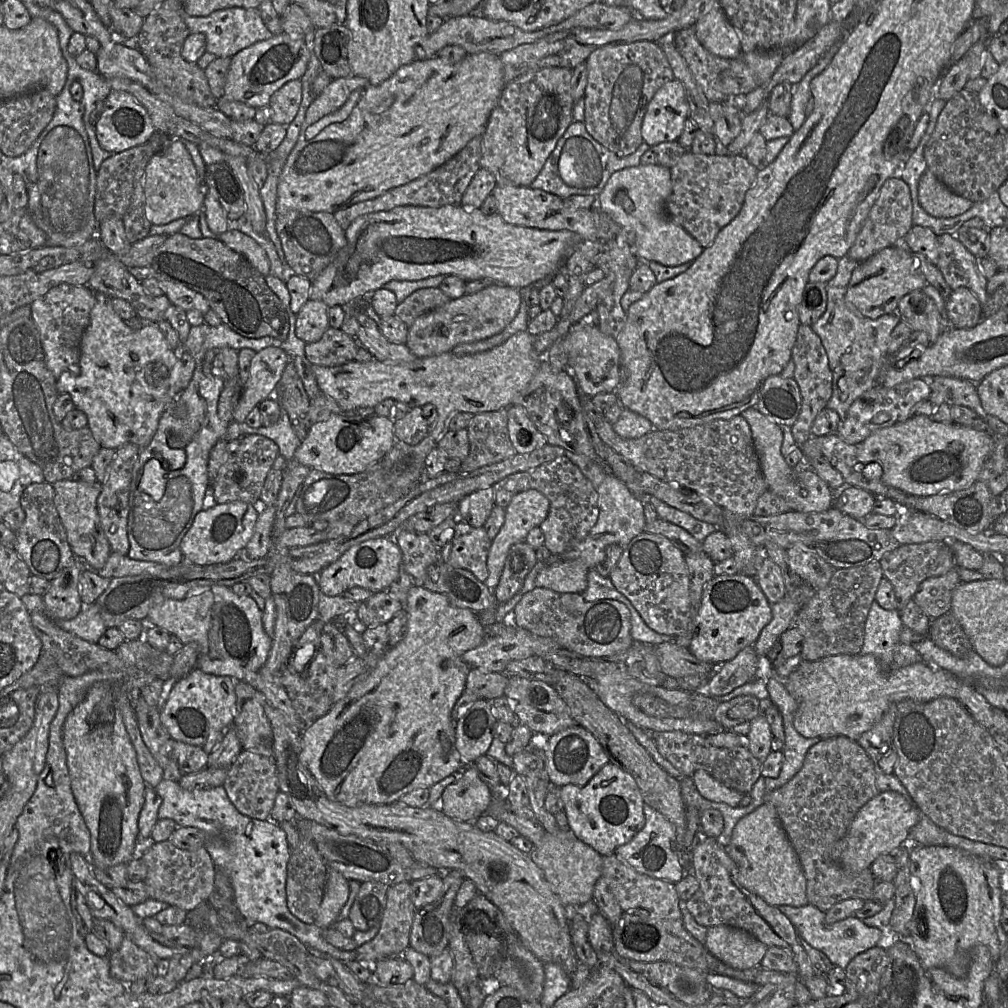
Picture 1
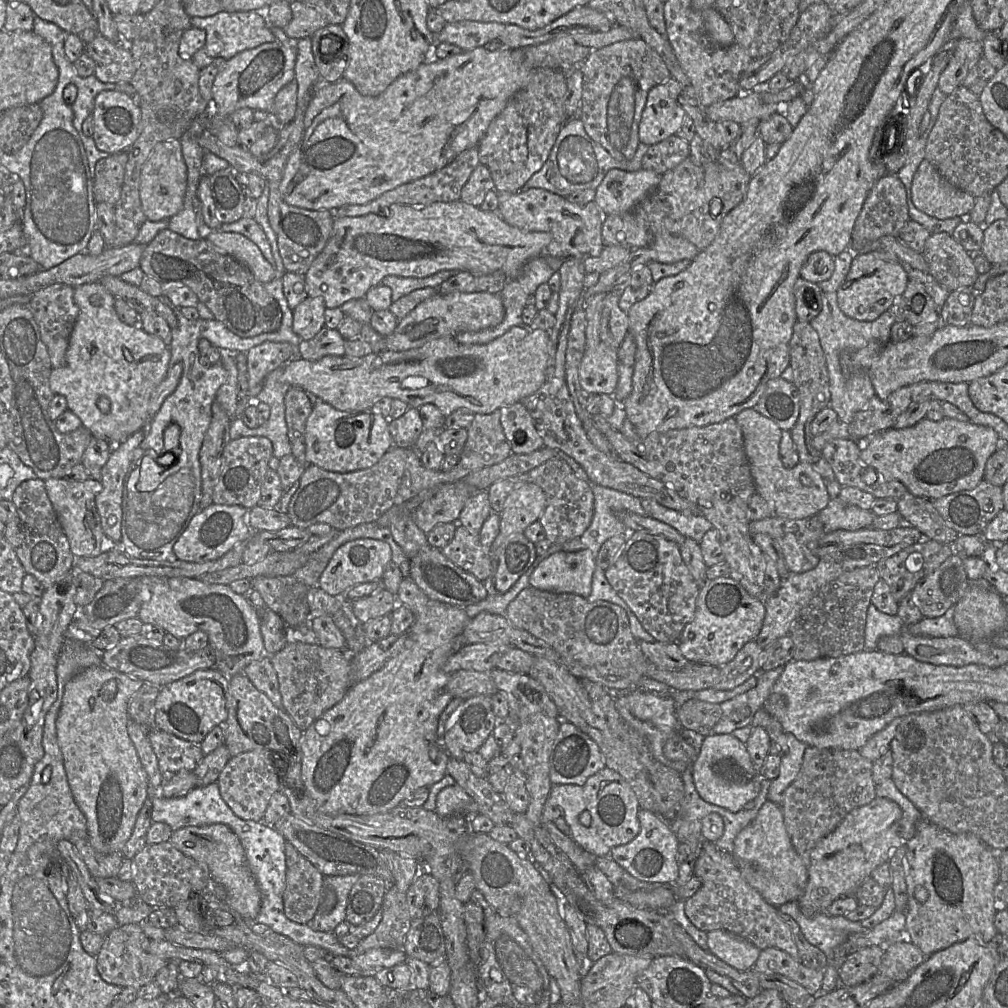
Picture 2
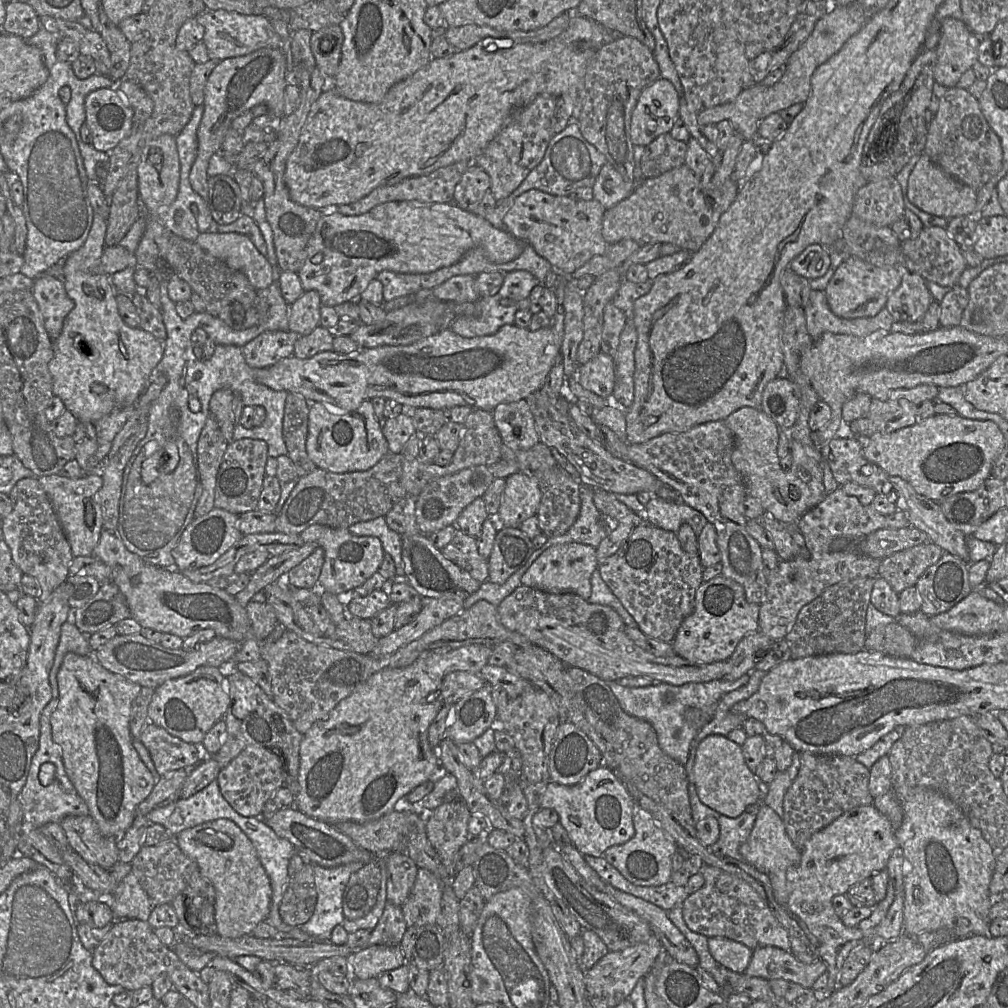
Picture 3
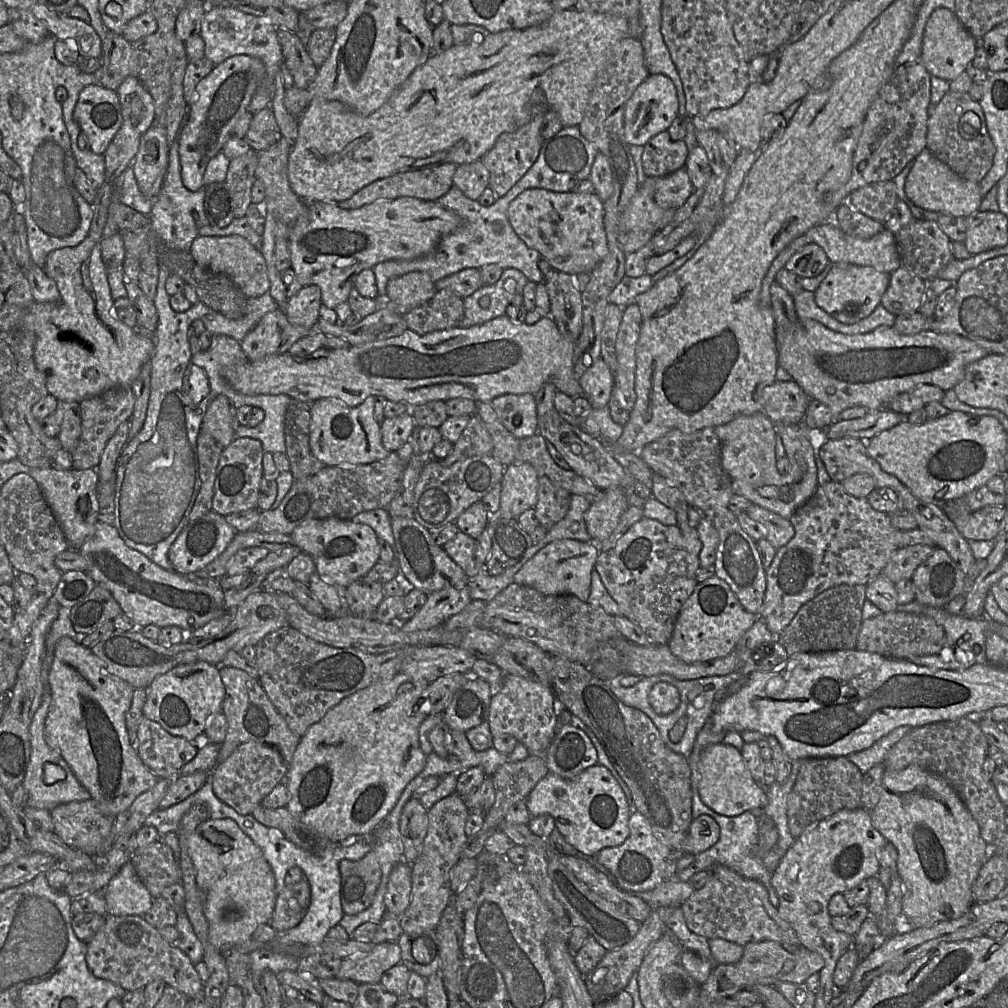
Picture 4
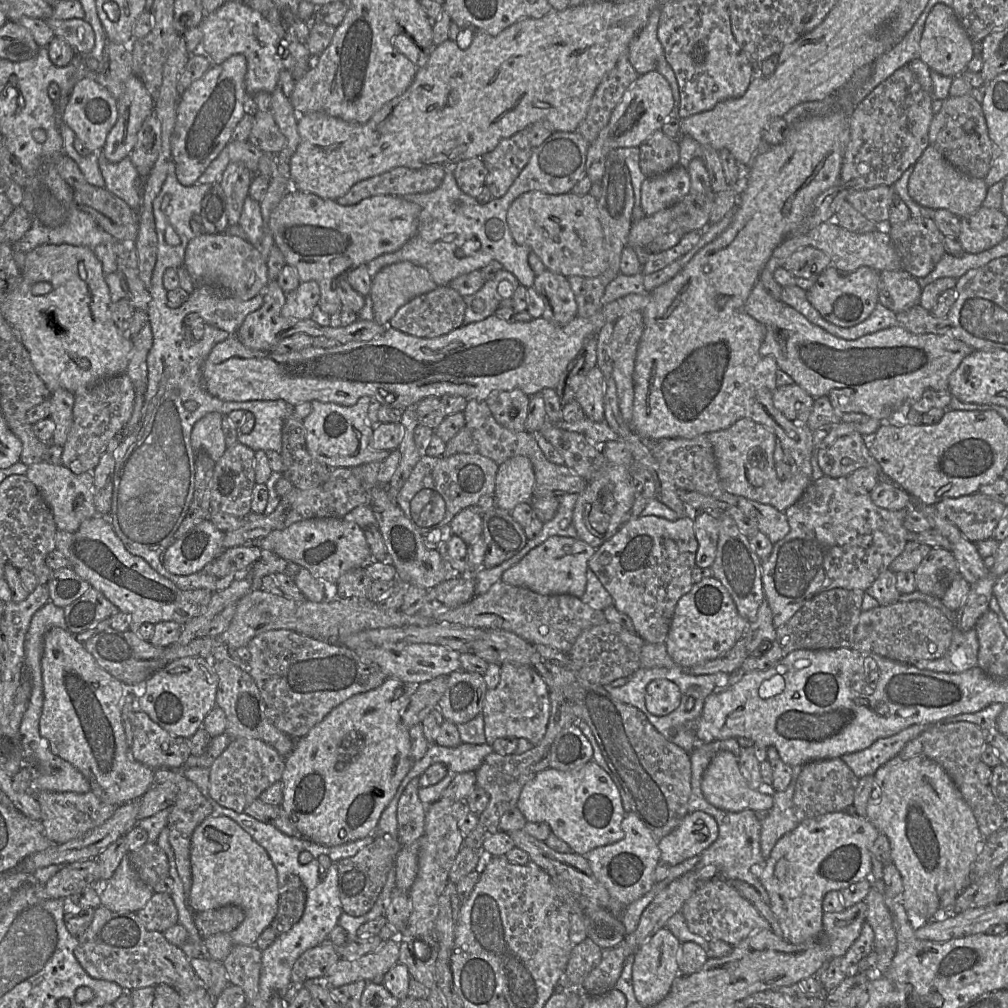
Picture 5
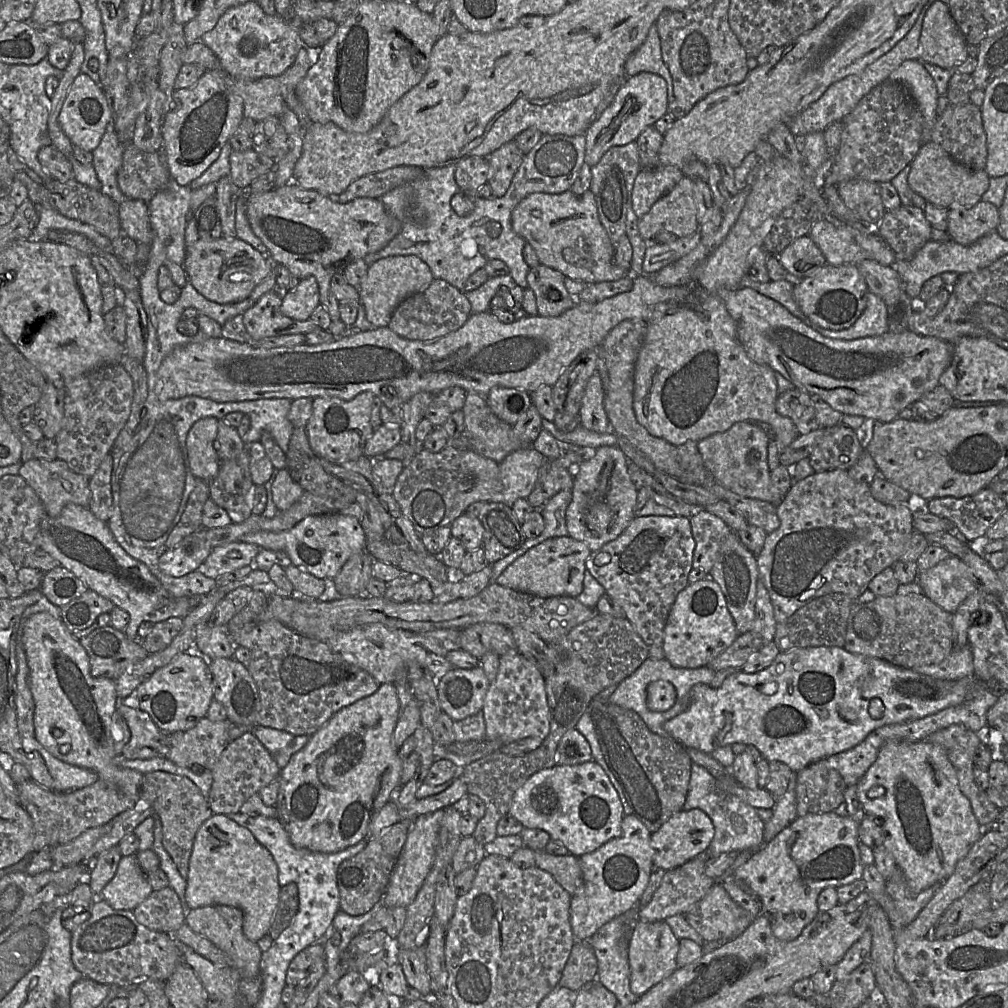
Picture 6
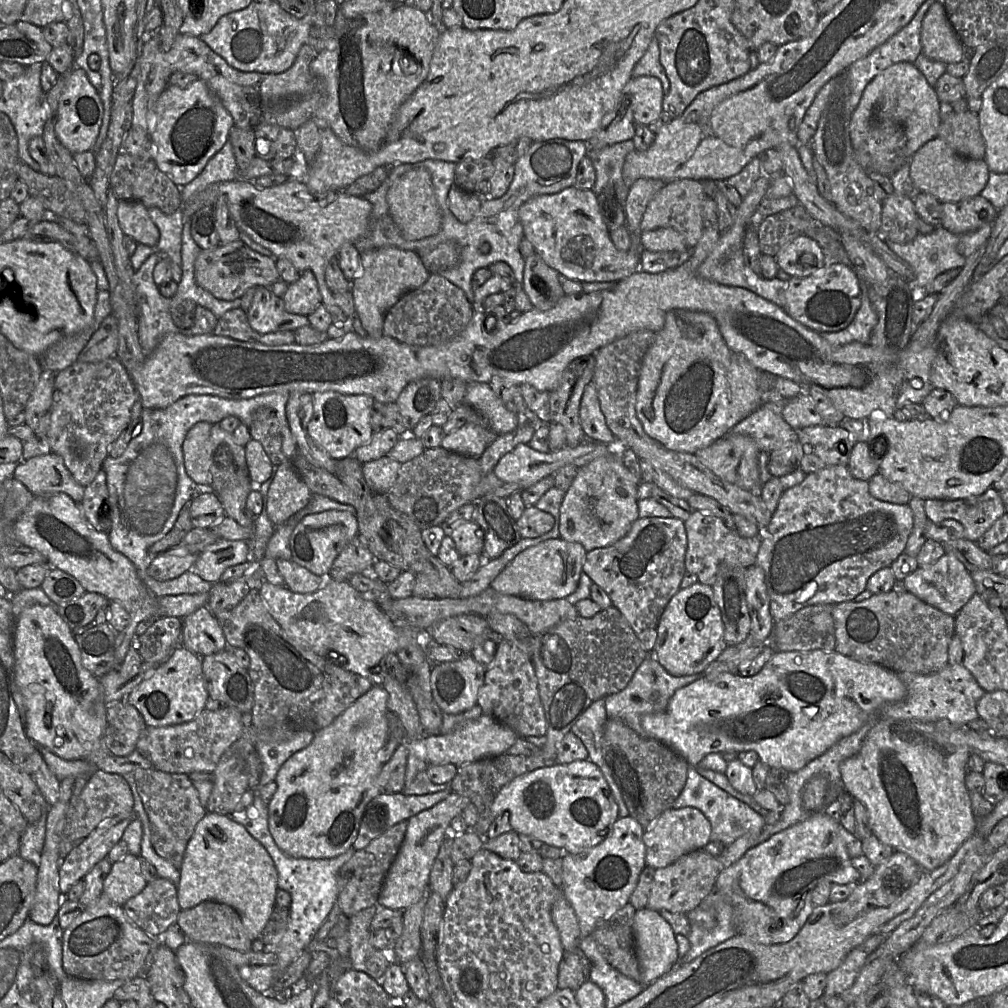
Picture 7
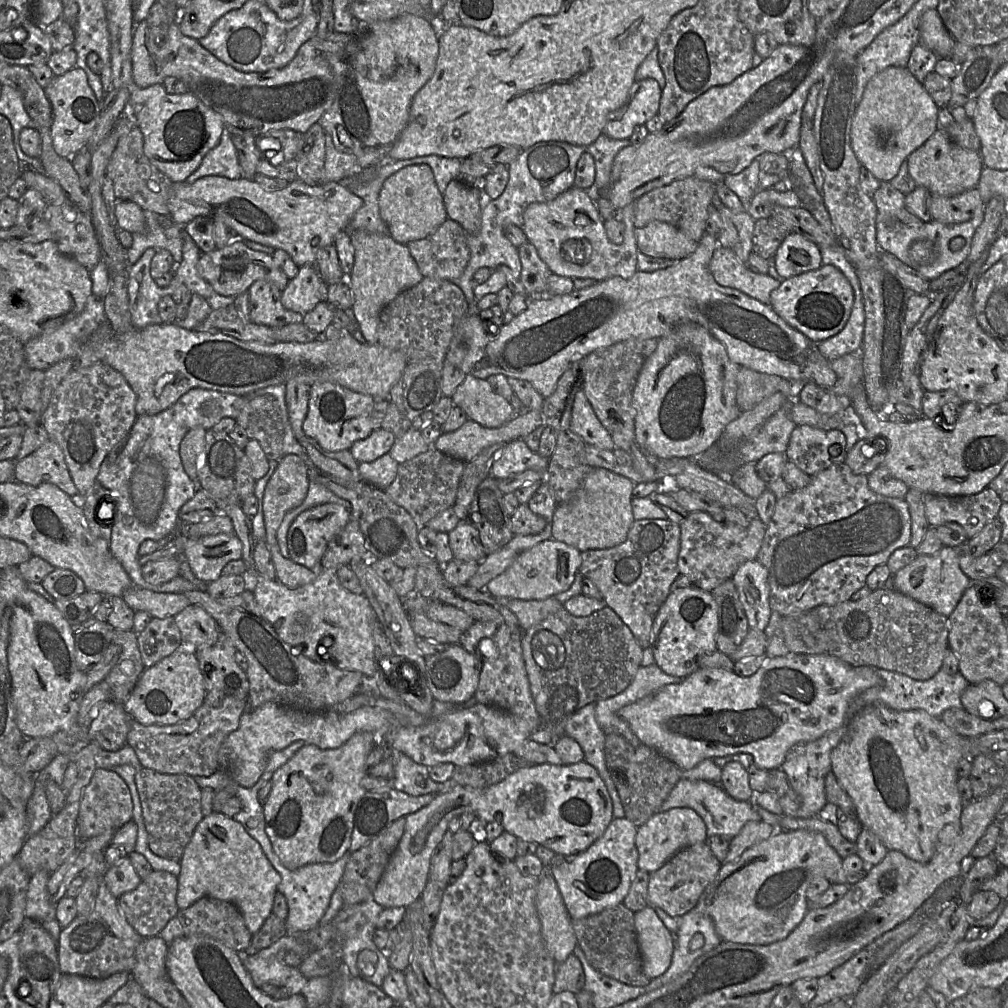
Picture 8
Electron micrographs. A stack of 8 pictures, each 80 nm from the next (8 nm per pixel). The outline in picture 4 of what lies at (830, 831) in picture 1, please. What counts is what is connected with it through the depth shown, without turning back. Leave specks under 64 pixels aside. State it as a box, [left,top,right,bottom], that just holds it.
[788,757,863,838]

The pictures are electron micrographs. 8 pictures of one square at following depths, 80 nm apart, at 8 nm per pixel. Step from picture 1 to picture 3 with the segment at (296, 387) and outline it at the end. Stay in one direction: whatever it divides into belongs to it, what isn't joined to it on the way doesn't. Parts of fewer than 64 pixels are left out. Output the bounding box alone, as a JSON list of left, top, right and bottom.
[283,393,317,477]

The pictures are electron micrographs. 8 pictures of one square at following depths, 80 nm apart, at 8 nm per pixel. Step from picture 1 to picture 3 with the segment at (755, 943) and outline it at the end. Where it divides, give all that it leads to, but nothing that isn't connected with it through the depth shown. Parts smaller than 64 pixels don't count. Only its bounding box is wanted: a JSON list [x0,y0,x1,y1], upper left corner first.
[708,937,753,973]

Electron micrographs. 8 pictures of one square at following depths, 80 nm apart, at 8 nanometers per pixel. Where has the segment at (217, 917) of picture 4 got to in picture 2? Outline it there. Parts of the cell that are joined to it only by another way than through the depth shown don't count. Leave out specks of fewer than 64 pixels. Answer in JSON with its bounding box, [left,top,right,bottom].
[169,824,261,921]

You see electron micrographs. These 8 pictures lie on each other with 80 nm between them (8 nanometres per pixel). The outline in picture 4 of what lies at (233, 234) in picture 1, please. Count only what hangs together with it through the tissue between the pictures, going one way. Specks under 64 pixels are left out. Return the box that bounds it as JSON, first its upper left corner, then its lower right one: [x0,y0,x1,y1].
[189,236,270,299]

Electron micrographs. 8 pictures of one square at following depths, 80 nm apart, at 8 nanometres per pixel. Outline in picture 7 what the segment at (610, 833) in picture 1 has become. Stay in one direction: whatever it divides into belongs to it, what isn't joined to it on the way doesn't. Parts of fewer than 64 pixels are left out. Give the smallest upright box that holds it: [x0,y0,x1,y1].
[491,759,619,854]

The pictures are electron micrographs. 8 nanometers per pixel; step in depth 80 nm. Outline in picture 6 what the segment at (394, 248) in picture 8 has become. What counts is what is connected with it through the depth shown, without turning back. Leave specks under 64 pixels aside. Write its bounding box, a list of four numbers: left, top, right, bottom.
[358,255,433,328]

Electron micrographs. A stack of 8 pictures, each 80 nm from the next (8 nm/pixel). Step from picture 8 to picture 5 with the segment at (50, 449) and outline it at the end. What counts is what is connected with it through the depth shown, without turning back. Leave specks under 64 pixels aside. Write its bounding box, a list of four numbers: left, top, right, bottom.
[25,461,96,532]

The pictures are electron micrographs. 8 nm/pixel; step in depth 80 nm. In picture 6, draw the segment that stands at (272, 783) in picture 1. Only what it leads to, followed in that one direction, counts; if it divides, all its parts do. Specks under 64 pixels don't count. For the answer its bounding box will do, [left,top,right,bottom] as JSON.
[207,731,280,815]

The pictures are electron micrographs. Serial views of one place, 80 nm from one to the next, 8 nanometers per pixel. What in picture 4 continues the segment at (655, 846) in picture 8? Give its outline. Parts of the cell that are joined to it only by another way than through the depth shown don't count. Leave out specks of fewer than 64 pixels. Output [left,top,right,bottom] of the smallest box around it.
[684,815,719,855]

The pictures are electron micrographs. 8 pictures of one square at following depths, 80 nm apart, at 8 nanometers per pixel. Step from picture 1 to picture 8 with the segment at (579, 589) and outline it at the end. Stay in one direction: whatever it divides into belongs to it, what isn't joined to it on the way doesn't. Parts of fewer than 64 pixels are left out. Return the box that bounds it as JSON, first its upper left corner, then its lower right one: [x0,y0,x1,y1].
[485,538,581,600]

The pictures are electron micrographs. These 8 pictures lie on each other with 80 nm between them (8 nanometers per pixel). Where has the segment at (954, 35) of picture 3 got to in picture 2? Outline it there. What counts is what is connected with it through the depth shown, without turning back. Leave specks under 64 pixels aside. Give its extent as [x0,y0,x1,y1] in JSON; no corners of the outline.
[938,39,983,95]

